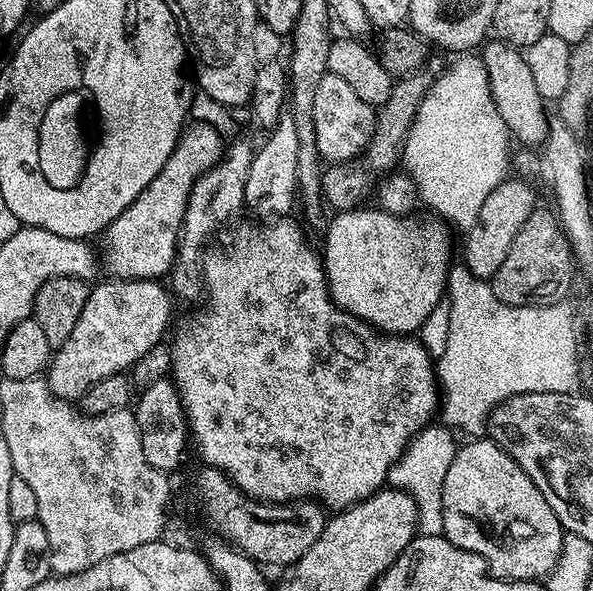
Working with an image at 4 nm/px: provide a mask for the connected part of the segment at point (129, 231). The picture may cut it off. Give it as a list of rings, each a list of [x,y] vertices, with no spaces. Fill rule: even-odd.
[[[192,122],[177,141],[163,169],[139,193],[135,203],[109,224],[101,237],[101,263],[116,280],[156,280],[172,272],[180,241],[181,223],[194,183],[224,156],[225,141],[210,124]]]

